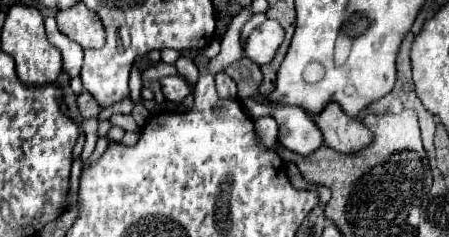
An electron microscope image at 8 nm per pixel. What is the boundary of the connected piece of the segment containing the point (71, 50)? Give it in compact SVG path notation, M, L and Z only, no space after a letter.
M50 16L46 18L46 34L48 34L48 40L62 52L62 70L74 78L80 74L80 68L82 68L82 46L72 42L68 36L64 36L58 26L56 26L56 20Z

